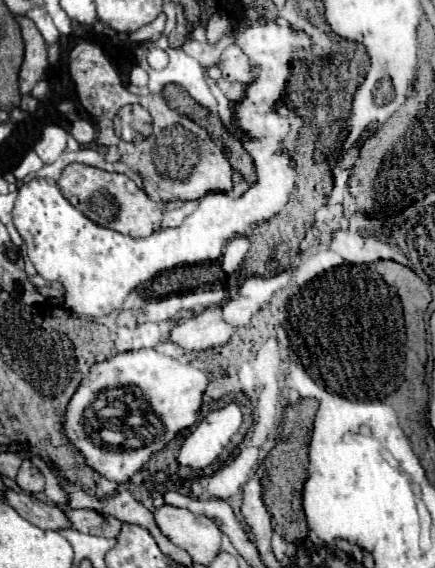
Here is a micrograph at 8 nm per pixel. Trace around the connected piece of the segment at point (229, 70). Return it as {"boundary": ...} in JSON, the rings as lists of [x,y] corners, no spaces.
{"boundary":[[[230,45],[224,49],[224,53],[220,55],[220,71],[222,77],[226,81],[240,81],[240,83],[248,83],[248,79],[252,79],[250,75],[250,63],[248,57],[240,51],[240,47]]]}

